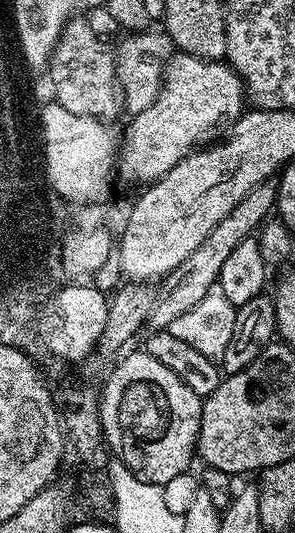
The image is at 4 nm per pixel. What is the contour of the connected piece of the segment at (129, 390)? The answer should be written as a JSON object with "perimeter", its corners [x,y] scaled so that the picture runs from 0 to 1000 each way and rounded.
{"perimeter":[[[471,657],[471,660],[437,660],[441,659],[434,659],[427,666],[373,692],[373,698],[380,696],[376,707],[366,709],[363,722],[356,722],[353,728],[342,728],[342,741],[336,745],[336,782],[342,784],[342,799],[349,801],[349,822],[359,839],[369,842],[373,854],[417,867],[424,874],[434,876],[434,882],[464,897],[478,899],[481,904],[536,908],[546,912],[559,904],[573,904],[573,897],[600,897],[600,889],[637,884],[637,880],[651,876],[644,872],[647,861],[654,865],[664,861],[668,842],[675,839],[681,769],[688,767],[692,745],[654,739],[654,732],[641,732],[641,724],[627,724],[627,717],[614,717],[614,709],[600,709],[600,702],[586,702],[586,694],[573,694],[573,687],[532,679],[532,672],[508,668],[498,659]]]}

